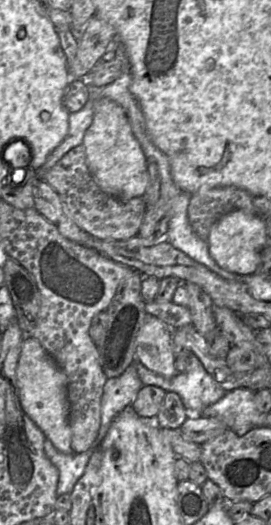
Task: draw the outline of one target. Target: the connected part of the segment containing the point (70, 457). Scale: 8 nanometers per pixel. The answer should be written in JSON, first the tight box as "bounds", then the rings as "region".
{"bounds":[45,429,105,495],"region":[[[100,429],[92,448],[82,453],[62,453],[58,451],[49,440],[45,440],[45,454],[59,471],[57,485],[58,495],[71,494],[75,484],[83,475],[94,449],[101,446],[105,436],[99,435]]]}

